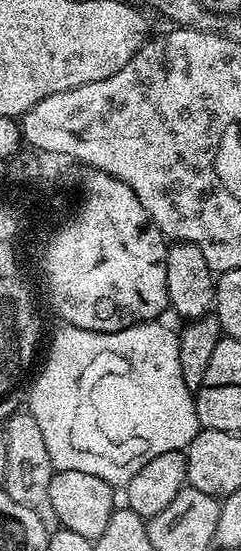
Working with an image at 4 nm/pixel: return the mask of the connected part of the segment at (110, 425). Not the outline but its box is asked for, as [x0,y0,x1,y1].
[26,321,200,488]

